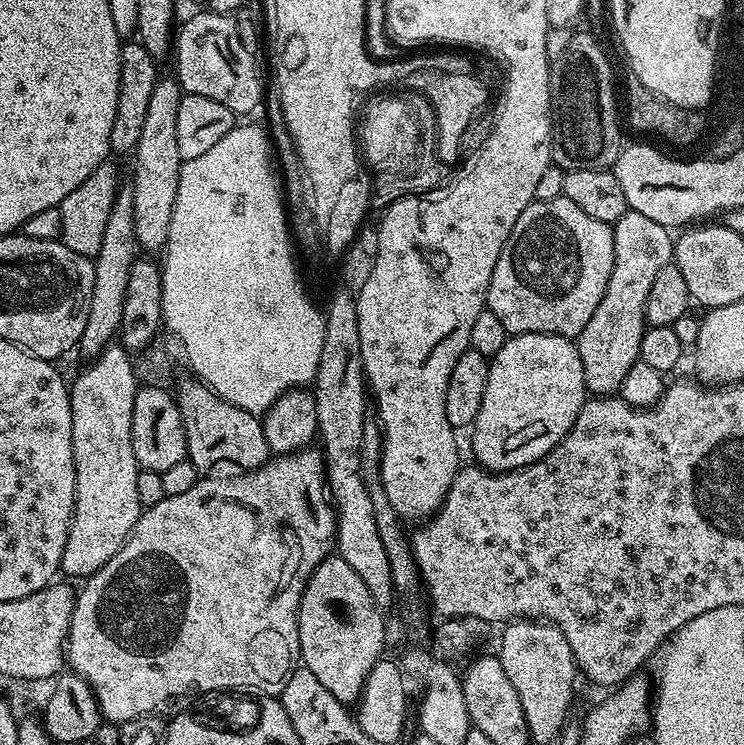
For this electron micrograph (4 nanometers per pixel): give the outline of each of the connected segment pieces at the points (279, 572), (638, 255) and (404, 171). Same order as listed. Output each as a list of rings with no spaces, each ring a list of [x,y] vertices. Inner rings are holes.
[[[309,446],[301,452],[285,456],[273,455],[255,470],[245,471],[244,476],[228,476],[225,480],[202,478],[190,490],[182,494],[165,496],[158,506],[143,509],[128,536],[128,541],[98,570],[83,581],[84,589],[76,592],[76,605],[68,627],[66,664],[75,672],[96,697],[96,707],[109,724],[117,726],[130,722],[139,716],[155,716],[163,713],[164,707],[179,696],[191,692],[219,694],[225,690],[251,690],[256,694],[276,696],[300,660],[298,642],[298,610],[302,594],[310,574],[327,558],[334,548],[336,539],[336,509],[328,491],[328,475],[324,472],[324,453]]]
[[[629,211],[612,225],[614,234],[614,270],[606,282],[606,294],[598,302],[598,310],[586,322],[574,343],[582,358],[584,387],[593,397],[619,393],[626,370],[640,358],[642,334],[646,327],[644,311],[650,286],[662,266],[673,263],[674,236],[669,229],[646,218],[646,214]]]
[[[411,90],[403,91],[401,94],[381,95],[376,104],[372,104],[366,110],[360,128],[362,148],[358,153],[372,181],[372,196],[369,200],[371,209],[383,210],[404,196],[426,194],[439,187],[449,177],[449,165],[439,158],[437,140],[432,136],[430,105],[429,98],[424,94]]]

